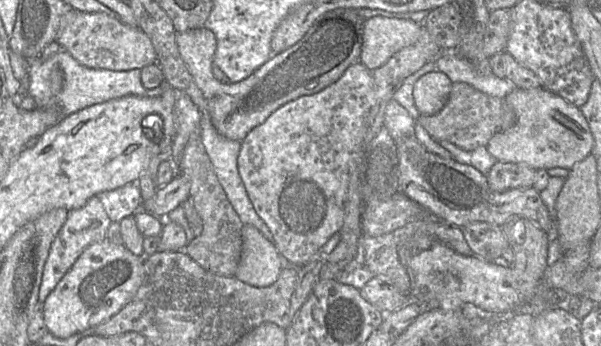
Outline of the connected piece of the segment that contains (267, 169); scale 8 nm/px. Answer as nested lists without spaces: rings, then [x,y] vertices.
[[[361,61],[350,65],[337,81],[321,91],[279,107],[241,143],[238,171],[248,196],[269,228],[277,251],[294,266],[302,267],[317,257],[322,246],[342,227],[350,159],[360,149],[365,136],[365,116],[373,88],[372,72]]]

